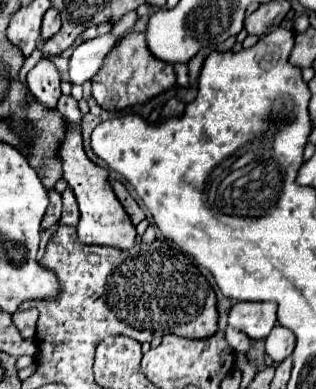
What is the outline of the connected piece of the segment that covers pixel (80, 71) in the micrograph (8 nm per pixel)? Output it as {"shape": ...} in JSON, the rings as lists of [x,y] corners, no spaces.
{"shape":[[[111,33],[95,37],[91,41],[85,41],[81,45],[75,47],[73,55],[69,57],[69,77],[73,85],[81,85],[89,79],[95,77],[95,73],[99,71],[105,55],[113,49],[113,45],[117,43],[117,37],[113,37]]]}

